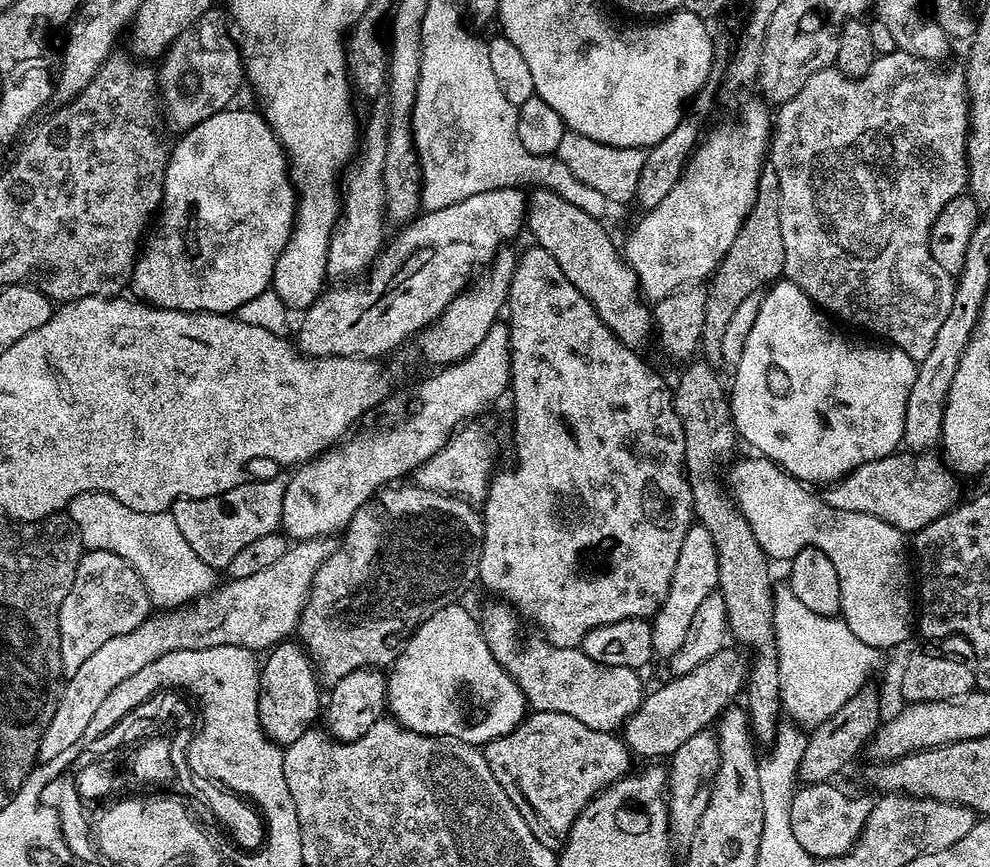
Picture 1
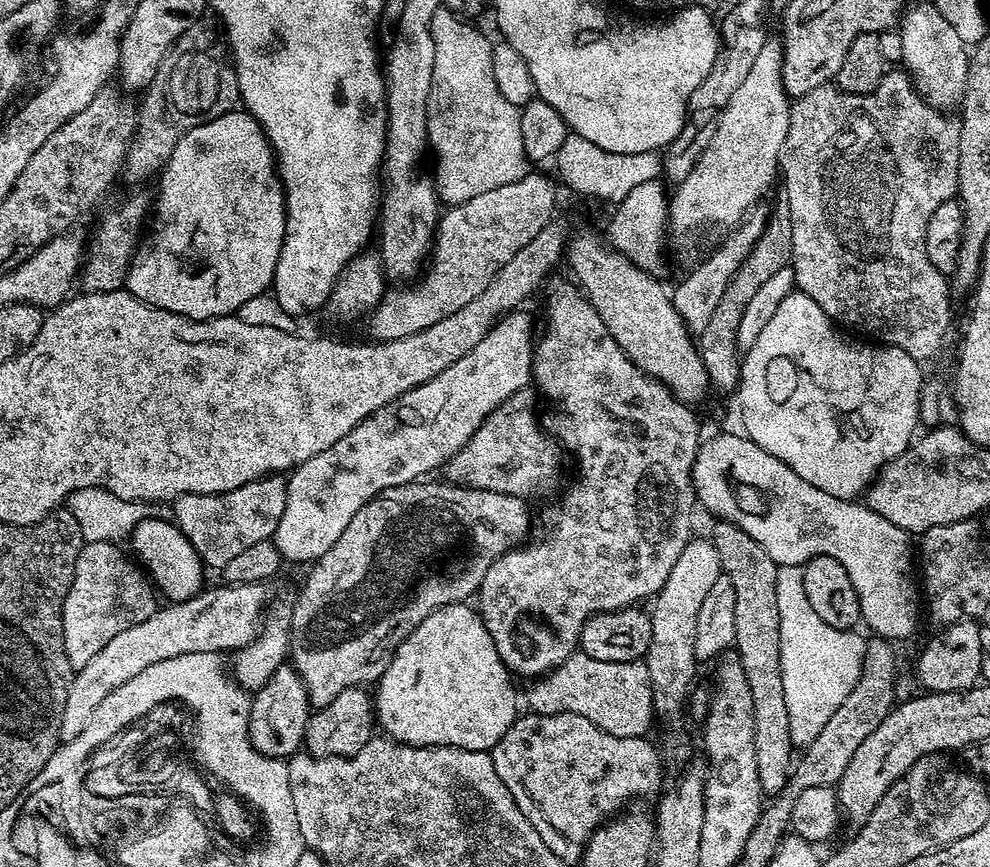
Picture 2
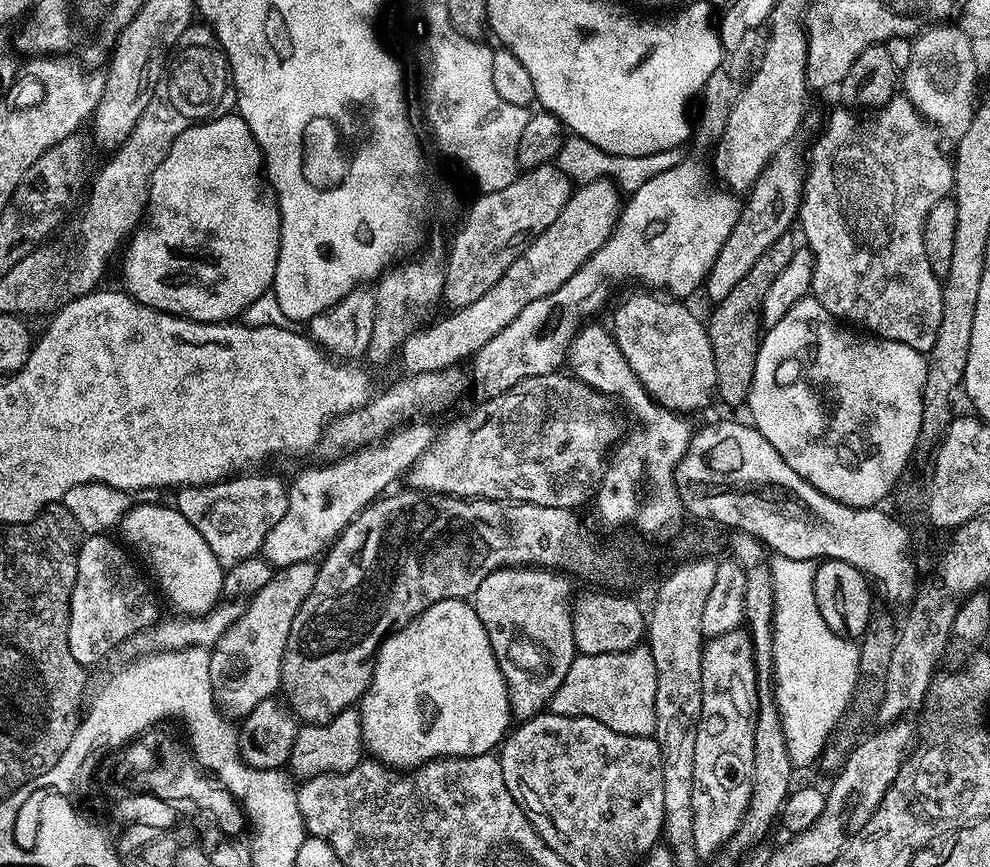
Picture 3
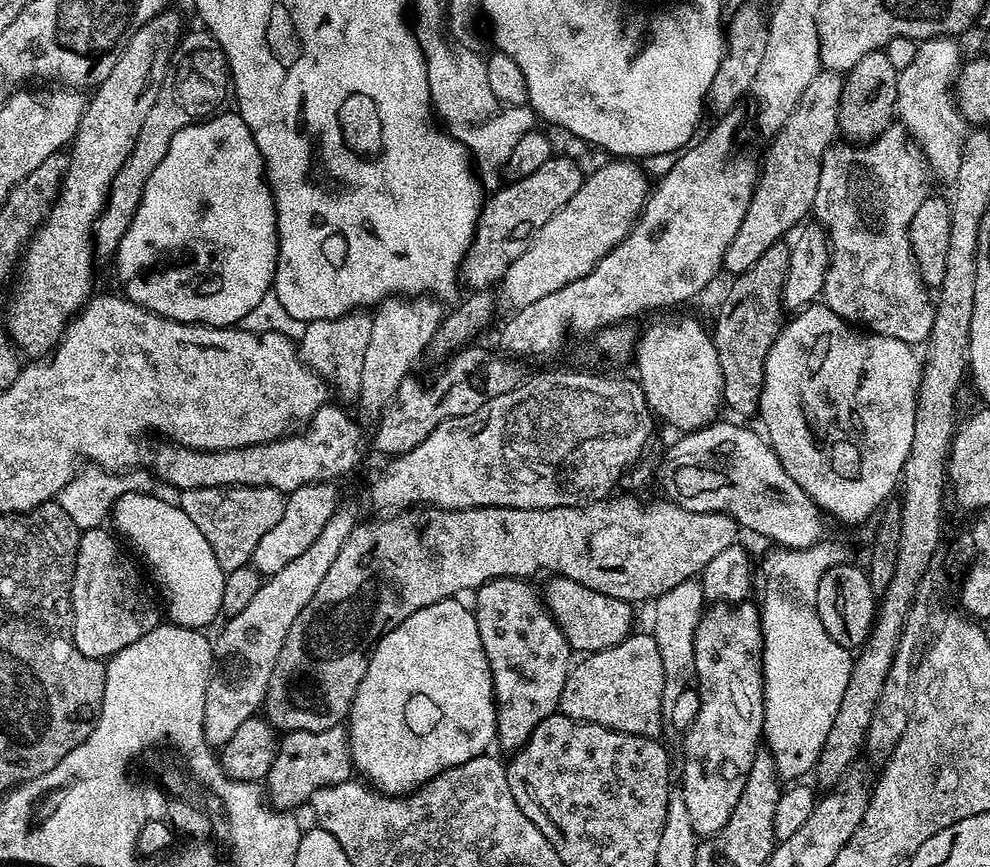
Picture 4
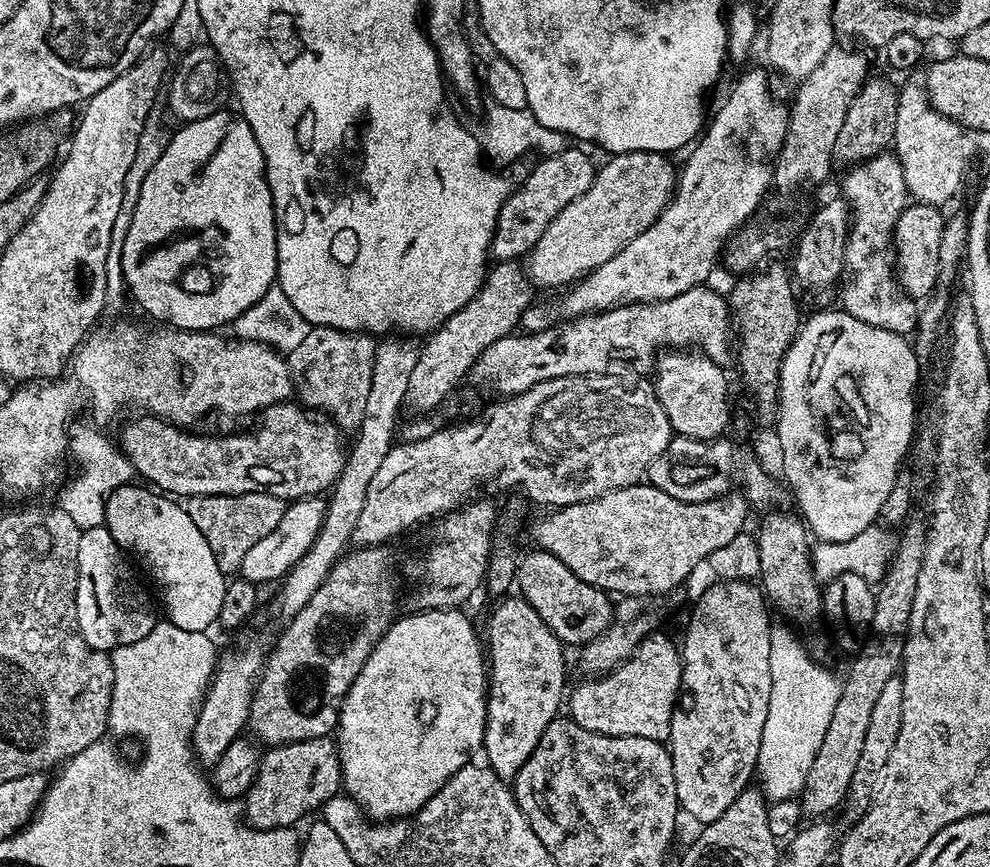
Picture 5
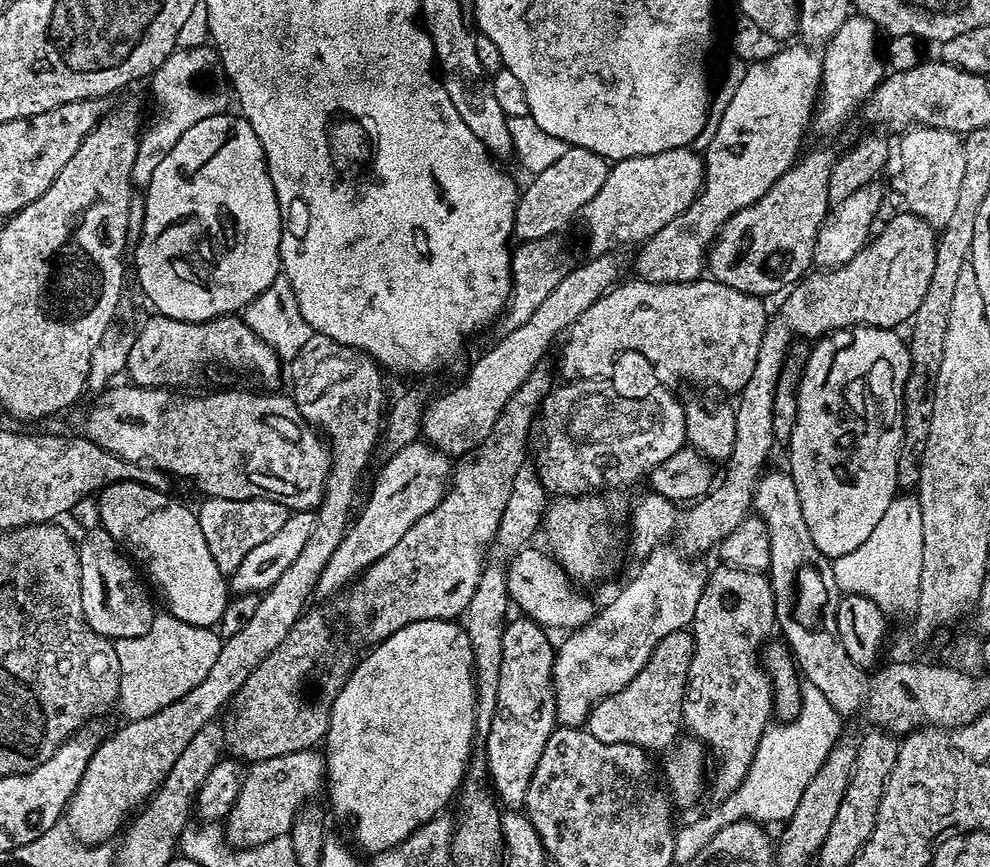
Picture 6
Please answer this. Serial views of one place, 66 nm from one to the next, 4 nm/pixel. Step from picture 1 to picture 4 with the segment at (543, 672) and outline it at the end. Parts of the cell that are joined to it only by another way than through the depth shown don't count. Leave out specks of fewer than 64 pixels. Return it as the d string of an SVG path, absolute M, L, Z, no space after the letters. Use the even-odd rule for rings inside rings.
M633 631L621 644L607 648L601 652L585 655L580 665L573 667L568 674L568 681L560 695L559 711L575 720L585 720L587 724L606 726L610 730L618 730L635 736L659 737L660 727L665 727L662 710L662 694L664 693L664 671L662 670L662 654L658 642L651 631Z

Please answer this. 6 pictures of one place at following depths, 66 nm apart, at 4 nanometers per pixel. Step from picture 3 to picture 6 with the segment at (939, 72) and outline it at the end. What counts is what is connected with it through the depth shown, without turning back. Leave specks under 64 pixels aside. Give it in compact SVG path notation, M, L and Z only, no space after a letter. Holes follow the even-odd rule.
M912 126L903 133L900 140L900 180L904 183L903 207L922 218L934 229L941 229L950 222L958 203L958 186L962 186L962 166L964 165L964 148L957 133L947 132L944 128Z

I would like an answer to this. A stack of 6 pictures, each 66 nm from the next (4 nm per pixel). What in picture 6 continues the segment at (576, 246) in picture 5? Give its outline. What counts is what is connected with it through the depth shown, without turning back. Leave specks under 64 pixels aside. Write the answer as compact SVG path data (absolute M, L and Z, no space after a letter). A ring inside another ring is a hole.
M691 147L615 161L608 169L606 182L602 182L602 190L590 198L582 213L582 221L588 227L589 253L608 254L615 244L649 240L666 222L691 206L703 184L704 161L701 153Z

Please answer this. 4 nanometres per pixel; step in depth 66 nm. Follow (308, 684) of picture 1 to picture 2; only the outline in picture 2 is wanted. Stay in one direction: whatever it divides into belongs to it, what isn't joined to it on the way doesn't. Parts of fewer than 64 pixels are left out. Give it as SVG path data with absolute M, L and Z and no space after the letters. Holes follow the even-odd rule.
M285 662L278 670L274 670L270 682L255 689L252 696L248 723L252 748L263 756L287 761L301 751L309 715L310 705L306 686L291 663Z

